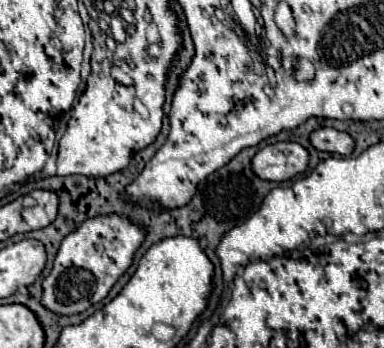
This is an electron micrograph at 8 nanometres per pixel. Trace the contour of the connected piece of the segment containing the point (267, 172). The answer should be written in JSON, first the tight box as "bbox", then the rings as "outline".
{"bbox":[252,142,308,182],"outline":[[[276,142],[252,158],[252,168],[262,180],[284,182],[308,168],[308,150],[298,142]]]}

